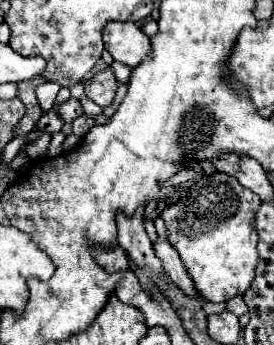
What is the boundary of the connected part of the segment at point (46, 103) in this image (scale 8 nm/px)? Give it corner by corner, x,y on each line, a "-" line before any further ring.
41,83
37,87
37,101
39,101
39,107
41,107
41,113
47,113
51,111
51,107
55,105
55,97
59,93
59,85
57,83

